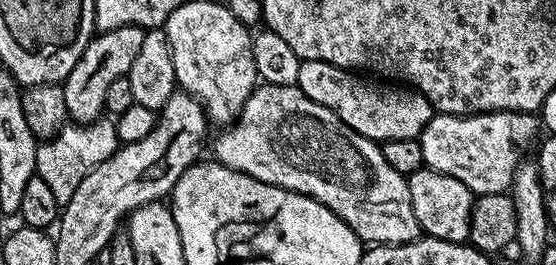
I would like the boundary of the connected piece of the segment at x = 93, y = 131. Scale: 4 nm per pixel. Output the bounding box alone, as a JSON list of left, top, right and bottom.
[36,117,117,205]

